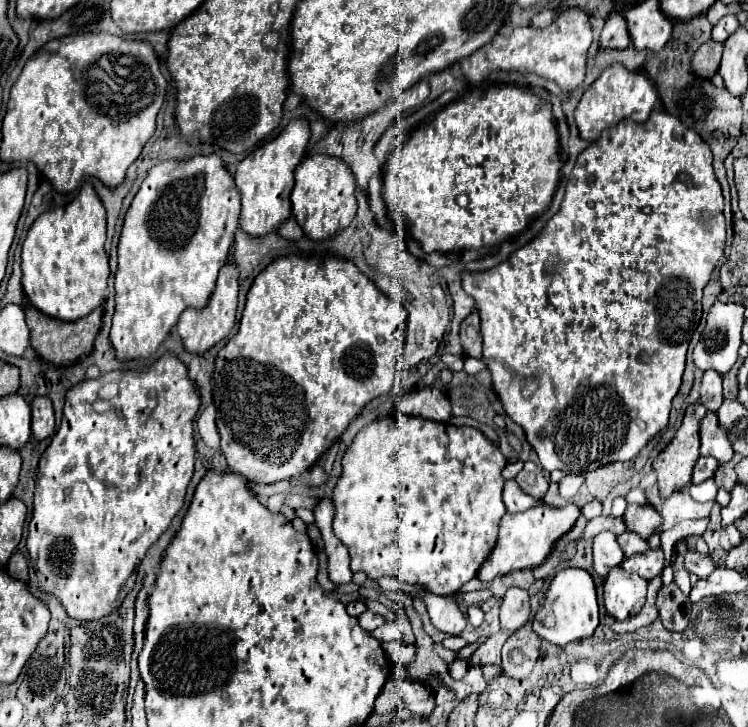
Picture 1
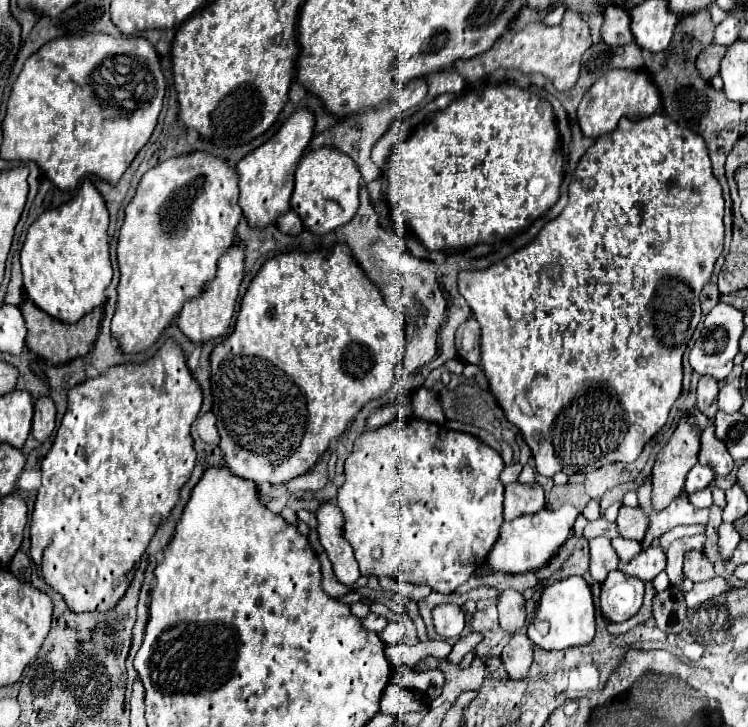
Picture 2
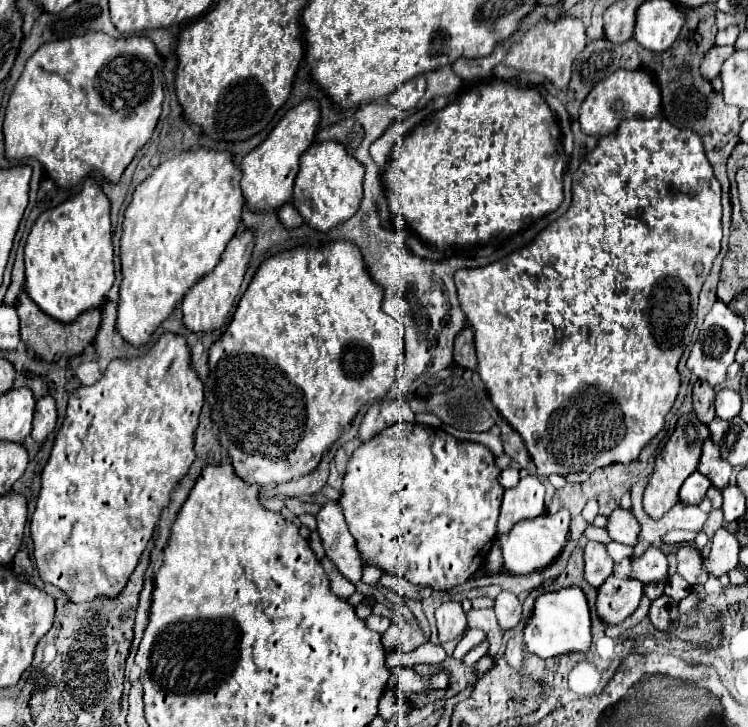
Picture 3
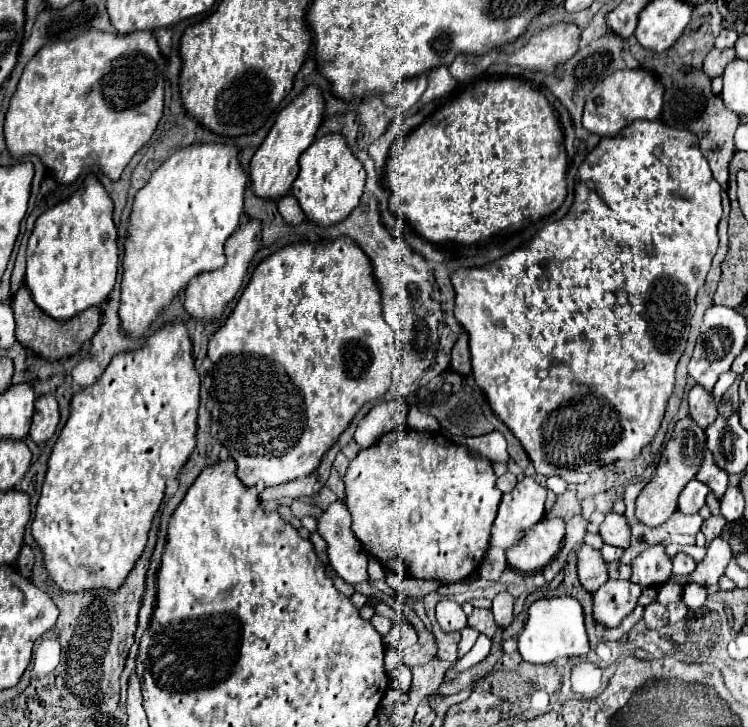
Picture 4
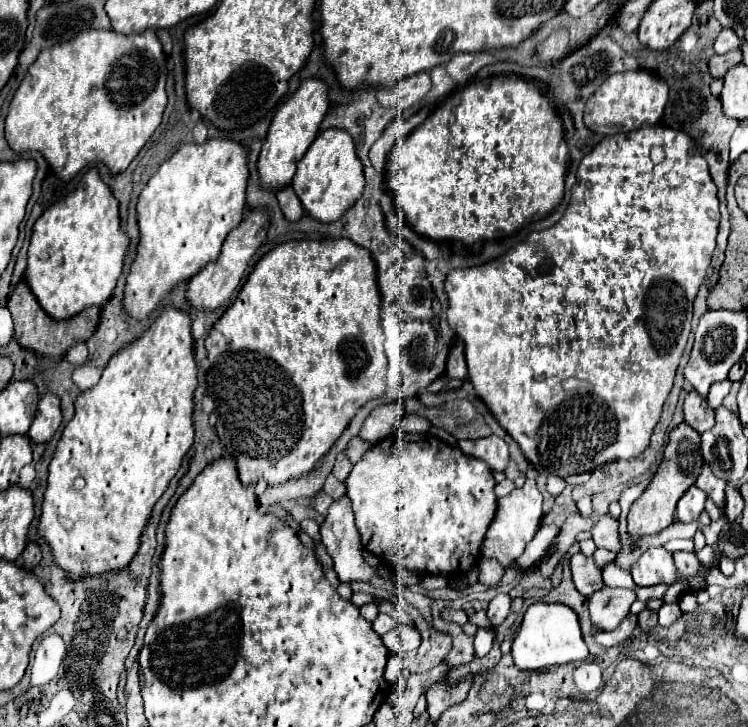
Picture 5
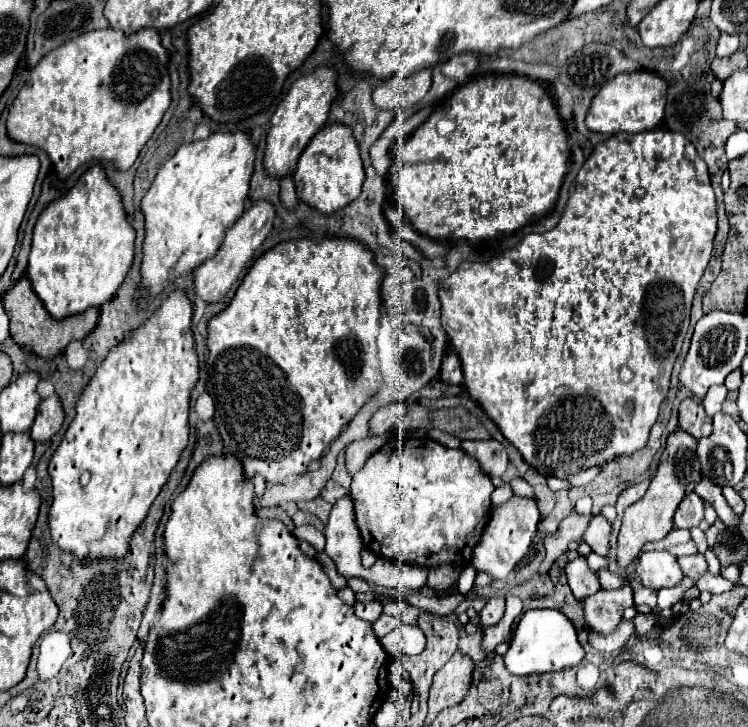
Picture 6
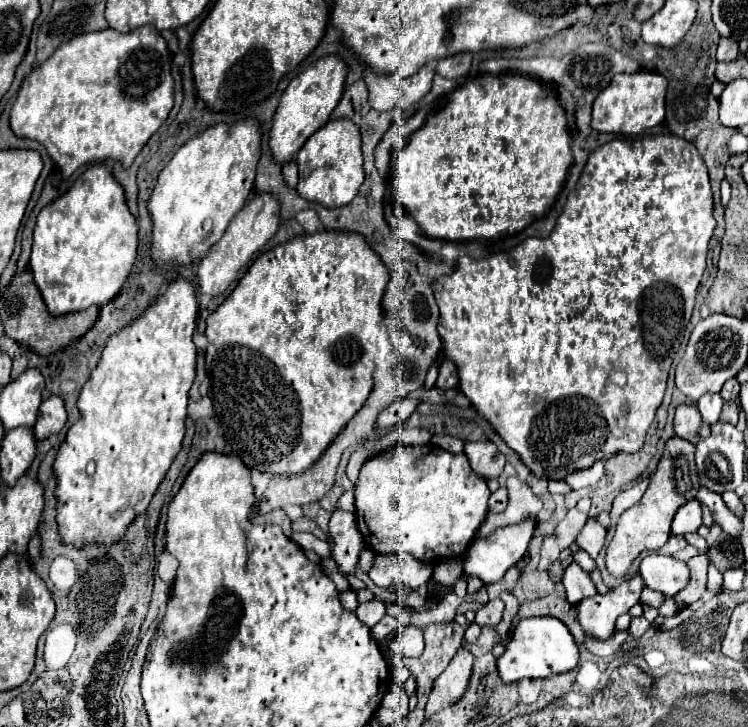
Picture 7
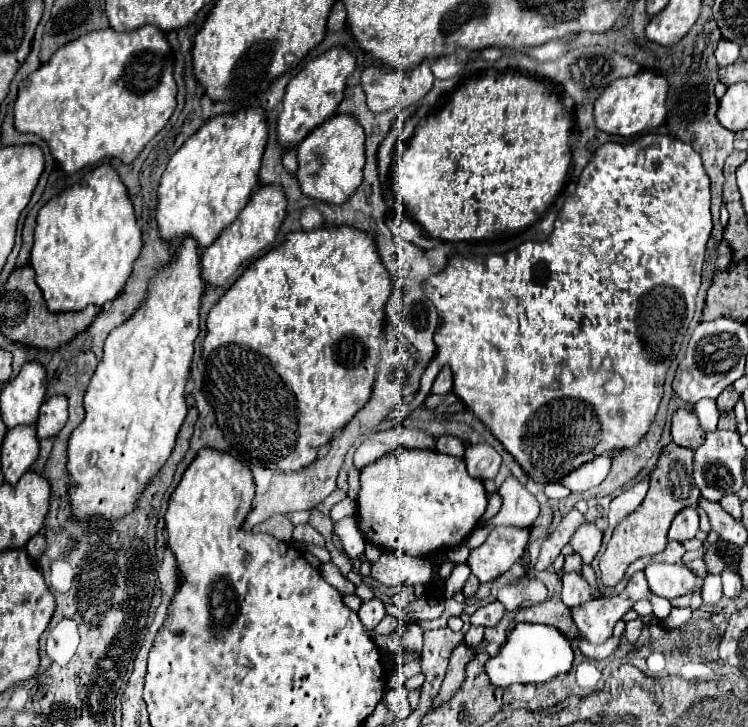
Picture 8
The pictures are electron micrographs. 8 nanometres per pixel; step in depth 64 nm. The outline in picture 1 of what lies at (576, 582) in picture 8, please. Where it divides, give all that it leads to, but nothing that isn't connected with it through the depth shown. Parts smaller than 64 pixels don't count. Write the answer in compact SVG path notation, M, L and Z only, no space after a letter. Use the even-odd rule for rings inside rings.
M610 532L598 534L592 542L592 550L594 550L594 572L602 578L606 578L610 568L618 566L624 560L624 554L616 542L616 534Z

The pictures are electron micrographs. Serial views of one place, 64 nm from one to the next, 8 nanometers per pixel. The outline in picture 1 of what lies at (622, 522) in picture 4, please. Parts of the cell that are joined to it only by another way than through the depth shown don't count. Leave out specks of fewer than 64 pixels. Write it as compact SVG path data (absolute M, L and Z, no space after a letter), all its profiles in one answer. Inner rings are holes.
M630 504L624 512L624 522L626 522L626 530L638 534L640 538L648 538L654 528L660 524L660 516L658 512L648 506L648 504Z

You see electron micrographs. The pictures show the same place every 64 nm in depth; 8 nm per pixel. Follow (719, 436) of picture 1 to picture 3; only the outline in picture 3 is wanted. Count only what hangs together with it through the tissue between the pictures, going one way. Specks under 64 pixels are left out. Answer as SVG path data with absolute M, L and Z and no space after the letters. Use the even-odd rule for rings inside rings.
M708 440L708 442L704 442L698 470L700 470L700 474L704 474L704 476L712 482L714 488L722 490L722 488L728 486L728 478L730 478L732 466L726 464L726 462L720 458L718 446L712 444L712 440Z

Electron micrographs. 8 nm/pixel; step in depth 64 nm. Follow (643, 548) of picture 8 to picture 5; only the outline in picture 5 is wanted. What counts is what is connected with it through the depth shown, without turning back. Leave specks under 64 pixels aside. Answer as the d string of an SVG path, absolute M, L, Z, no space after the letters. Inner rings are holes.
M684 422L678 424L670 436L668 444L664 448L664 458L644 490L644 494L632 504L628 512L628 536L630 536L630 546L636 546L636 542L644 536L654 536L660 534L660 530L668 528L674 522L674 512L678 500L688 492L688 486L696 484L696 478L700 476L702 470L702 456L700 456L700 434L694 432L690 426Z

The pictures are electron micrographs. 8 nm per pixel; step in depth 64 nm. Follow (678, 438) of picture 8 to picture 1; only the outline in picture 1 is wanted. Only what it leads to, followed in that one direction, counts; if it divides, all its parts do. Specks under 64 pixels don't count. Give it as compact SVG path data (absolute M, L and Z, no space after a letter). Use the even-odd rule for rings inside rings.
M714 370L704 372L702 384L700 384L700 404L706 410L716 412L722 404L722 376Z

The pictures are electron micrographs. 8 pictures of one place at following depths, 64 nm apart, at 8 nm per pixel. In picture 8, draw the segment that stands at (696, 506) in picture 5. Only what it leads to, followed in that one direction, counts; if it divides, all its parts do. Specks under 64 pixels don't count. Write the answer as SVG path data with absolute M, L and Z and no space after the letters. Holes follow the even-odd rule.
M694 506L680 510L680 514L676 514L676 518L672 520L668 538L676 540L676 542L684 542L694 538L698 532L698 512Z

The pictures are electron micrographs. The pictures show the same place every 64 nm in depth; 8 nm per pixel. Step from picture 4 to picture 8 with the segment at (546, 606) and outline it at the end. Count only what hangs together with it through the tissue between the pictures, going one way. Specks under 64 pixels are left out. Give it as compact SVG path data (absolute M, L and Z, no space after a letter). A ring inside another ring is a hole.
M516 624L506 644L500 648L500 654L490 658L484 668L488 674L488 680L496 688L508 688L510 684L542 684L558 674L564 674L572 668L574 662L574 650L570 642L560 634L560 630L552 626L540 626L540 624Z

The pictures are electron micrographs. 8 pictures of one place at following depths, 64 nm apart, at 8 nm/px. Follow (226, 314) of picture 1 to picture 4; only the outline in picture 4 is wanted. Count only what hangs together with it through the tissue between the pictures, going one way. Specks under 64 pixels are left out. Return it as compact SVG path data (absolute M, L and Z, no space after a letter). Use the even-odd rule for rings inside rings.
M244 222L242 226L238 226L238 230L226 240L226 248L224 248L226 264L218 270L198 274L188 284L188 288L184 292L184 308L190 312L192 318L212 320L212 318L218 318L224 312L226 304L230 304L234 300L234 296L238 294L238 290L244 282L244 276L248 272L250 260L252 260L254 252L258 250L258 246L260 246L260 222Z

